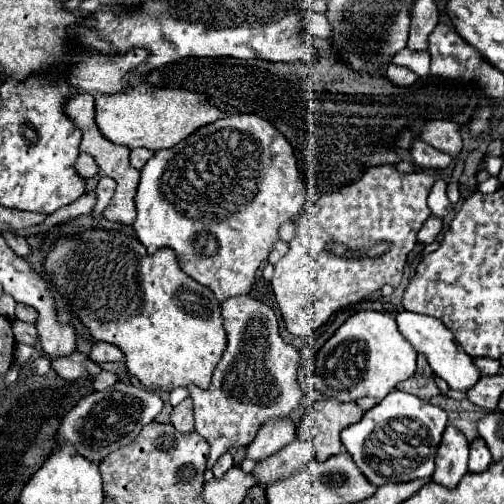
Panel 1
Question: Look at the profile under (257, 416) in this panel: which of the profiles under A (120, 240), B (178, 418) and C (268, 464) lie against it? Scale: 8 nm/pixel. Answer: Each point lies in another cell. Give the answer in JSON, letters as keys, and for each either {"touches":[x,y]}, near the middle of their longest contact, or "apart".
{"A":{"touches":[222,353]},"B":{"touches":[193,411]},"C":"apart"}

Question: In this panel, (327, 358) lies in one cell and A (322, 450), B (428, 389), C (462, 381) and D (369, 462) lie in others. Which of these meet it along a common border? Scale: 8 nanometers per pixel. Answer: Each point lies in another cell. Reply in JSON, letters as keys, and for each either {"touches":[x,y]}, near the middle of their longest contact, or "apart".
{"A":{"touches":[339,399]},"B":{"touches":[409,376]},"C":{"touches":[404,336]},"D":{"touches":[386,395]}}

